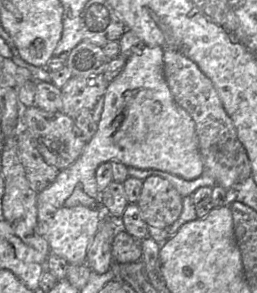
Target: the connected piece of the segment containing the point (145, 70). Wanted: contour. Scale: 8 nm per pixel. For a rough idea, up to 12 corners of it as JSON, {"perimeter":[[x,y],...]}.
{"perimeter":[[159,46],[127,59],[93,138],[37,194],[39,233],[86,263],[102,163],[203,175]]}

